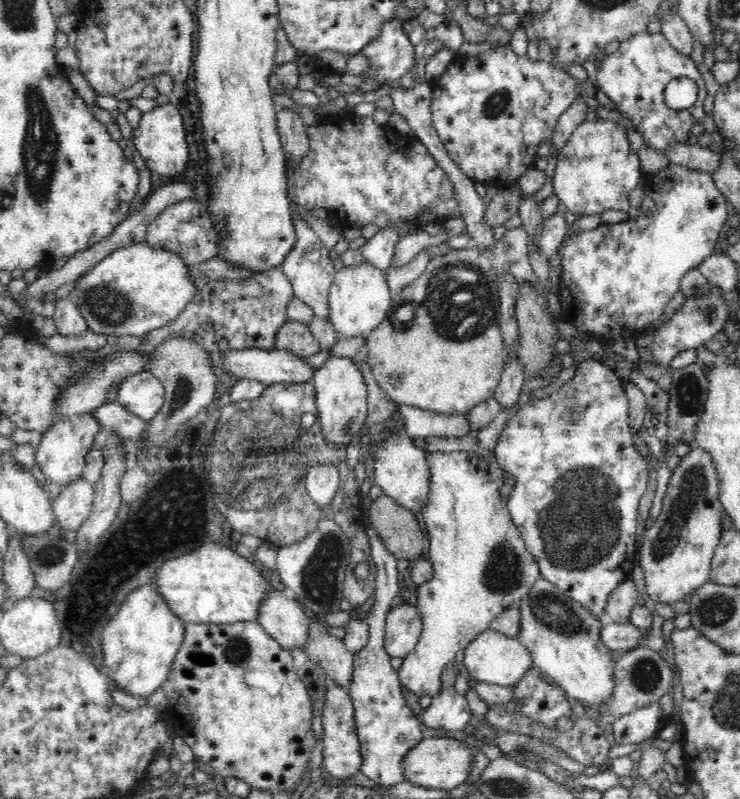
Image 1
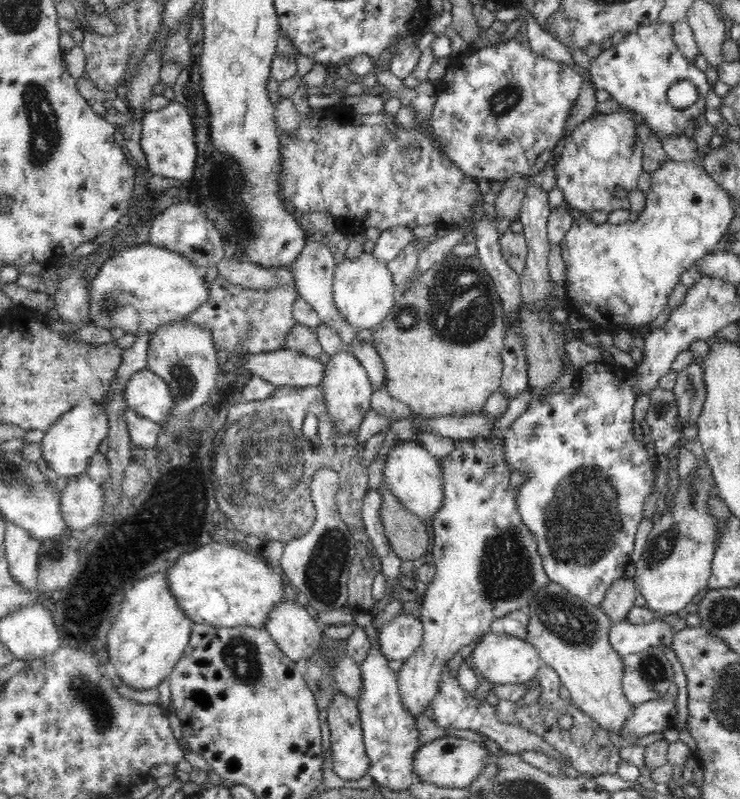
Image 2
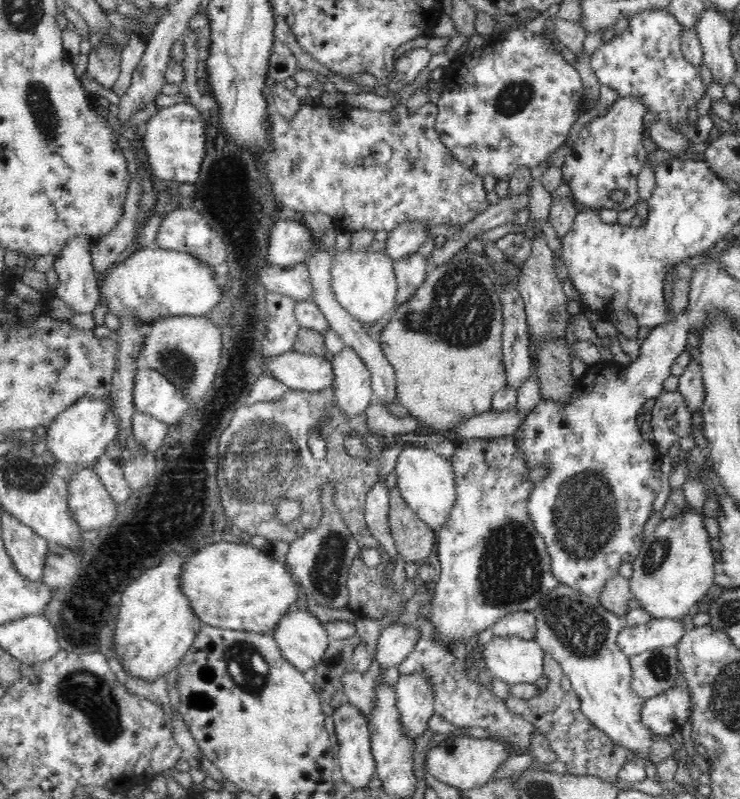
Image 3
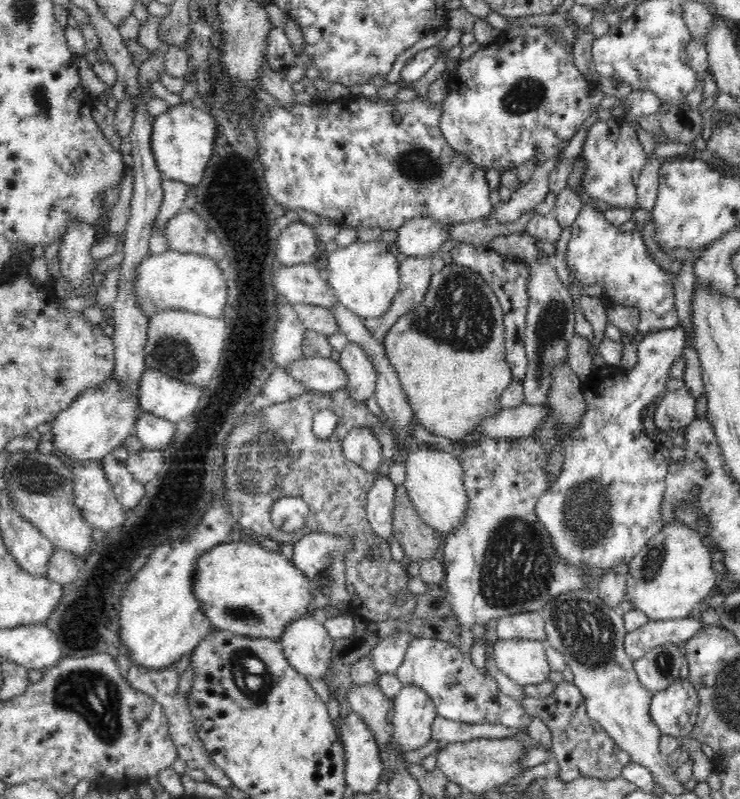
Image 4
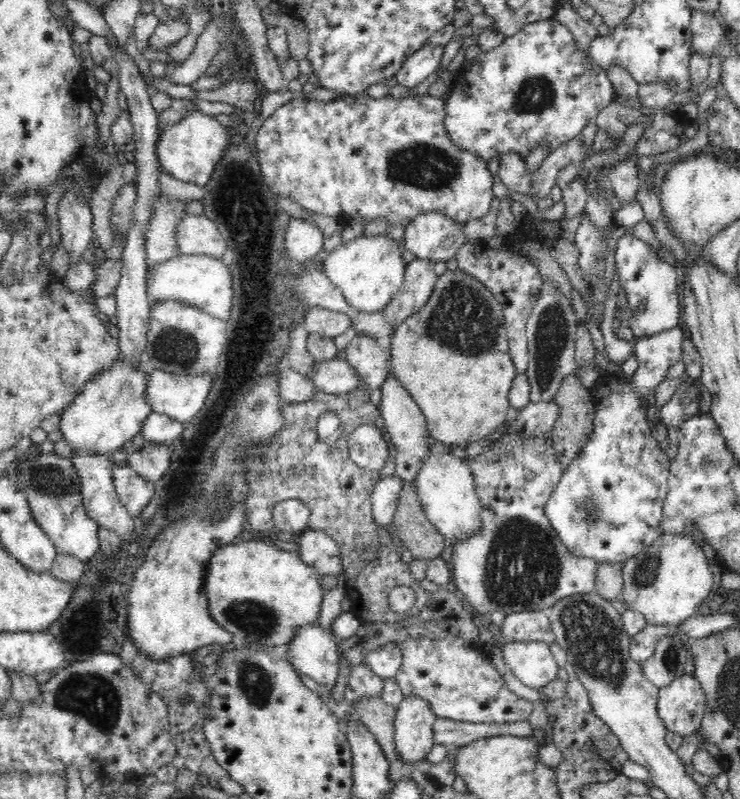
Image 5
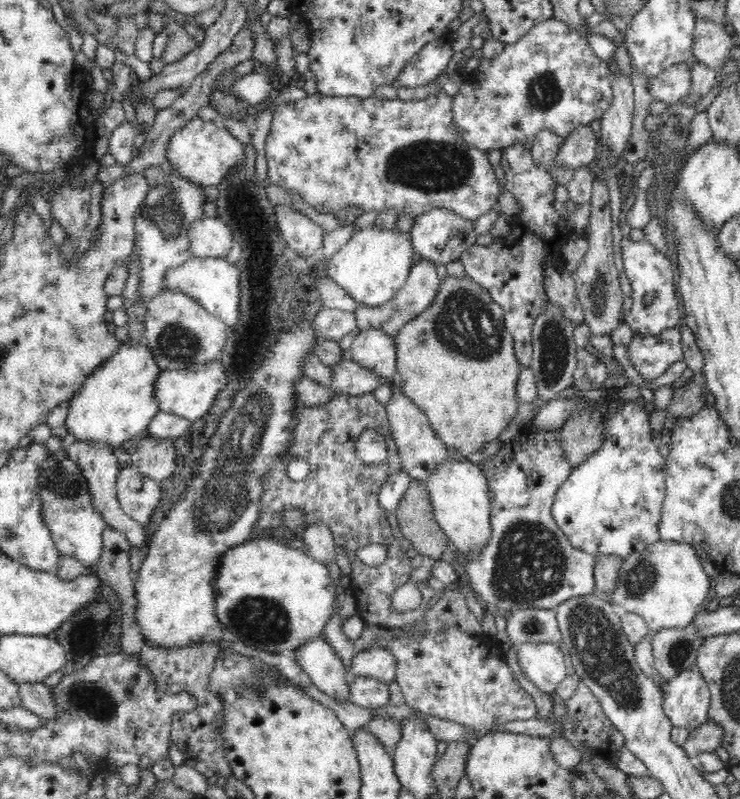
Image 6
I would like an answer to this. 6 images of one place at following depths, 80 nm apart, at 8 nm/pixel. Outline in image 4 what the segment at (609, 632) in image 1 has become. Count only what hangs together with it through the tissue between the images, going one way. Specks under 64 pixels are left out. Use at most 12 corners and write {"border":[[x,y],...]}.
{"border":[[699,619],[649,620],[624,635],[633,660],[666,642],[682,644],[706,625]]}

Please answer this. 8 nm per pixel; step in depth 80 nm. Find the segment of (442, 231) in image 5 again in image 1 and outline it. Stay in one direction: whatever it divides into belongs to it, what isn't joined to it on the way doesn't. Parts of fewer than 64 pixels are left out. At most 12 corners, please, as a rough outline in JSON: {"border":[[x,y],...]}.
{"border":[[380,229],[359,248],[363,260],[384,271],[401,236]]}

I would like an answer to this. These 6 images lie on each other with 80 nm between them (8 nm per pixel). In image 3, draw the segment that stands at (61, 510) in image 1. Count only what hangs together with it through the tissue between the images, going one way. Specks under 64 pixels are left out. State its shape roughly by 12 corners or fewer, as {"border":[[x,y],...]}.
{"border":[[92,467],[71,476],[69,515],[109,527],[117,505]]}

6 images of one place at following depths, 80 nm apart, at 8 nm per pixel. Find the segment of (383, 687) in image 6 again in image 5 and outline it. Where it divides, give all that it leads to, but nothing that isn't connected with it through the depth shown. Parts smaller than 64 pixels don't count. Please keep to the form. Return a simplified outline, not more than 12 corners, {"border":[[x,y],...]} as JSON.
{"border":[[365,664],[351,670],[343,699],[381,697],[382,678]]}

